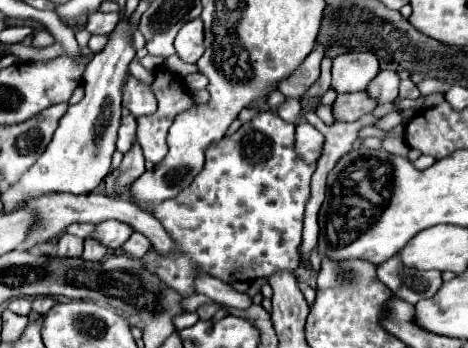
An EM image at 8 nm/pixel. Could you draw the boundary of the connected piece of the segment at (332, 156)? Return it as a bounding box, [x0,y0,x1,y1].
[300,98,376,268]

